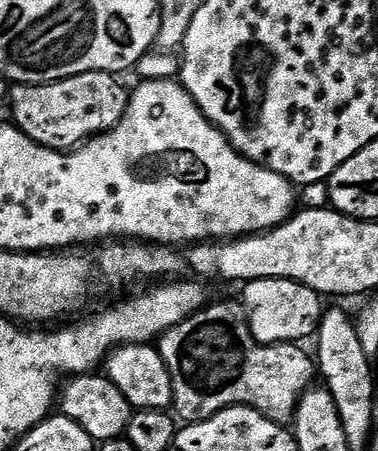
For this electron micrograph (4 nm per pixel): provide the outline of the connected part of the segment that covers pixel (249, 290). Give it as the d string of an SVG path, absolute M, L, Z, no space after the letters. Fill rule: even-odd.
M255 279L253 283L243 284L242 291L242 306L248 317L248 329L257 343L294 343L311 340L315 336L321 317L316 307L322 302L322 297L314 289L289 279Z

